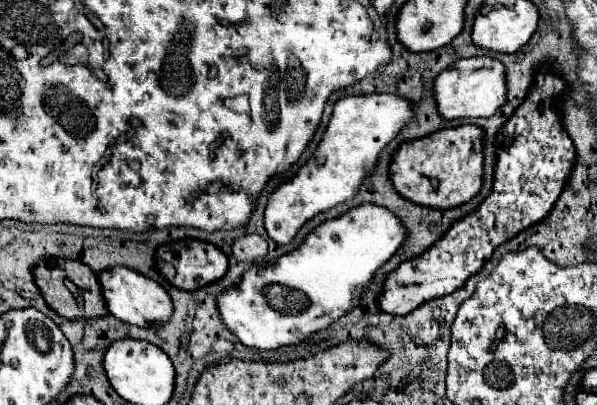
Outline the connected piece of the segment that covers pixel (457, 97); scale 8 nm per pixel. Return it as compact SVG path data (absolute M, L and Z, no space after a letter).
M470 57L456 61L434 81L438 111L446 119L492 117L506 103L506 65L492 57Z

